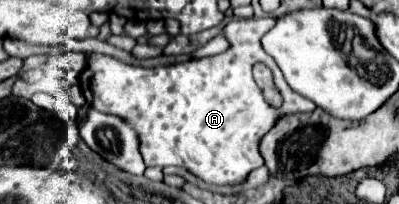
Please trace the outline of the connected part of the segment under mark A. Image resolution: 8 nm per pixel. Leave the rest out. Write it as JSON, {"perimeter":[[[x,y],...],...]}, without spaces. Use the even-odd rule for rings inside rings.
{"perimeter":[[[275,17],[262,18],[262,20],[238,18],[230,24],[226,24],[226,28],[222,30],[222,34],[230,42],[226,52],[222,52],[218,56],[208,56],[208,58],[192,60],[192,62],[178,62],[178,64],[170,64],[170,66],[156,66],[156,68],[130,66],[130,64],[120,62],[118,58],[90,52],[90,54],[86,54],[84,74],[80,74],[80,90],[92,108],[96,108],[98,112],[104,112],[104,114],[118,116],[136,130],[138,142],[140,142],[140,154],[144,156],[144,162],[148,166],[160,166],[160,168],[182,166],[188,172],[192,172],[194,176],[198,176],[200,180],[204,180],[206,184],[218,184],[218,186],[244,184],[248,180],[250,172],[264,166],[264,160],[258,152],[258,144],[260,144],[262,136],[266,132],[270,132],[270,128],[274,128],[274,124],[286,114],[316,110],[316,106],[310,100],[298,96],[286,84],[280,68],[272,64],[272,58],[268,60],[266,52],[262,52],[260,38],[275,23]],[[254,62],[264,62],[266,66],[272,68],[274,82],[278,84],[278,90],[282,92],[282,98],[284,98],[280,108],[270,106],[264,100],[262,90],[256,86],[256,82],[252,78]]]}

